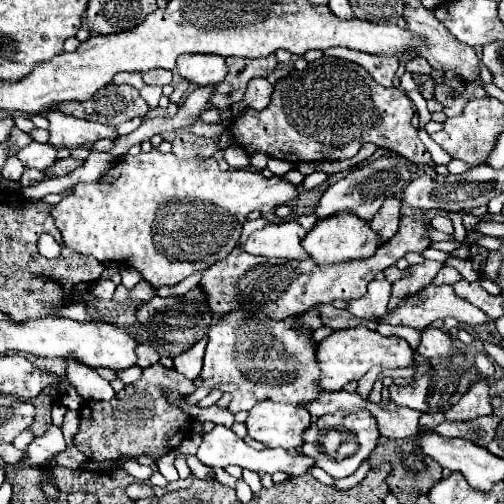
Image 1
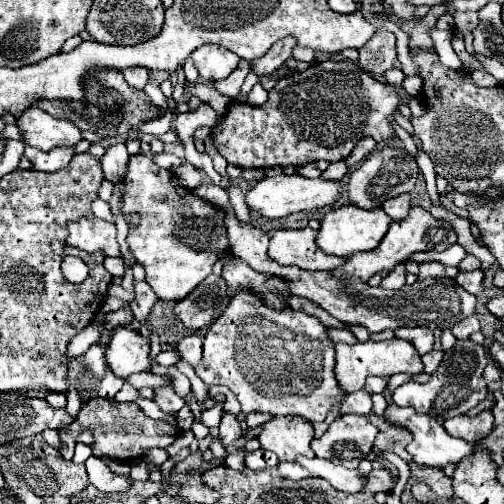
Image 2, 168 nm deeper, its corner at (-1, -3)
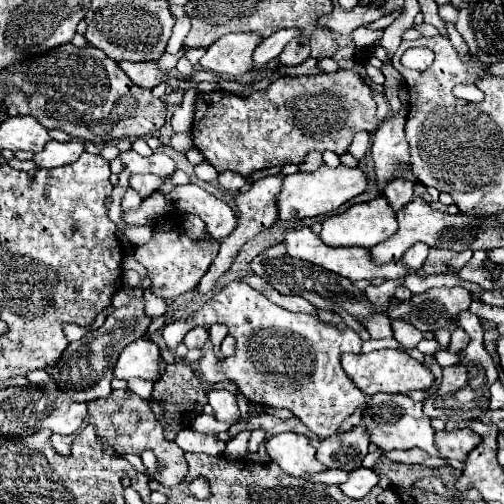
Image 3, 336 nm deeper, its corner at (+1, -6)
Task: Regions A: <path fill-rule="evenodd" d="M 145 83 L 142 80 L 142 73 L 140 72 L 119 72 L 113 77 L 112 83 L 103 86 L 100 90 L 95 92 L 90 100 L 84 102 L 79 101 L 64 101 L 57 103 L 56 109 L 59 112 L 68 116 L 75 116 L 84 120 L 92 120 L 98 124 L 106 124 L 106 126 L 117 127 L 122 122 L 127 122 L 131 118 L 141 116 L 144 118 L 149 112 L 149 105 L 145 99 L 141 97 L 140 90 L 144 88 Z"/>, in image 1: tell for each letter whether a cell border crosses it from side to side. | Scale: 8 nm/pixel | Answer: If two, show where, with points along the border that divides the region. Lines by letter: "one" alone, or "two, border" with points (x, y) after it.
A: two, border (112, 83), (133, 85), (139, 91)

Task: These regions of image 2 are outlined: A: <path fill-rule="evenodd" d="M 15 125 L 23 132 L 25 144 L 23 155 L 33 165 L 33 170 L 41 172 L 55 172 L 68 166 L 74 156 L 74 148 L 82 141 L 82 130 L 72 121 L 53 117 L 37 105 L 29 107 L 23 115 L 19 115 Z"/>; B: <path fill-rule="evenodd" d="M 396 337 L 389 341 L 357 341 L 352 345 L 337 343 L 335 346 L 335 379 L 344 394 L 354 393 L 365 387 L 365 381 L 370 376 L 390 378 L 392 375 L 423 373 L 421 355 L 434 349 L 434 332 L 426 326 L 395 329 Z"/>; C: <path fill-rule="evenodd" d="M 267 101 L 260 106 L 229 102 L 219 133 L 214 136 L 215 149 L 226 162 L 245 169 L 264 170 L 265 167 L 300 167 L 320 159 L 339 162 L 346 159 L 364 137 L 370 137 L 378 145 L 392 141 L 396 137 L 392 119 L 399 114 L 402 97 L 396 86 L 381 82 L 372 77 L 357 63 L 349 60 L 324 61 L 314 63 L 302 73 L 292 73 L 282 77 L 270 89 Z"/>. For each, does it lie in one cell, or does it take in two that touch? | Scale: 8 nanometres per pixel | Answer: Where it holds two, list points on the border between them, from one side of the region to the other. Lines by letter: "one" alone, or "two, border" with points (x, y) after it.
A: two, border (25, 146), (35, 146), (44, 151), (55, 146), (72, 147)
B: two, border (395, 337), (407, 340), (420, 356)
C: one

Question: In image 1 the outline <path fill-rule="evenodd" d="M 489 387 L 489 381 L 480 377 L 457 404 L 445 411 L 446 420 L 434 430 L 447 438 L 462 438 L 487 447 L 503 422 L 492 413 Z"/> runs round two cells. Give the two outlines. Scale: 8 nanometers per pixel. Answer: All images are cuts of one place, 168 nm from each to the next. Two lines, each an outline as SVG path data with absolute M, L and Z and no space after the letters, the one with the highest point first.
M480 377L480 380L468 388L468 392L459 399L457 404L445 411L447 421L452 423L467 422L480 418L480 416L491 415L489 387L489 381Z
M492 413L467 422L452 423L446 419L434 430L447 438L462 438L477 446L487 447L487 444L495 438L496 430L502 422L502 419Z

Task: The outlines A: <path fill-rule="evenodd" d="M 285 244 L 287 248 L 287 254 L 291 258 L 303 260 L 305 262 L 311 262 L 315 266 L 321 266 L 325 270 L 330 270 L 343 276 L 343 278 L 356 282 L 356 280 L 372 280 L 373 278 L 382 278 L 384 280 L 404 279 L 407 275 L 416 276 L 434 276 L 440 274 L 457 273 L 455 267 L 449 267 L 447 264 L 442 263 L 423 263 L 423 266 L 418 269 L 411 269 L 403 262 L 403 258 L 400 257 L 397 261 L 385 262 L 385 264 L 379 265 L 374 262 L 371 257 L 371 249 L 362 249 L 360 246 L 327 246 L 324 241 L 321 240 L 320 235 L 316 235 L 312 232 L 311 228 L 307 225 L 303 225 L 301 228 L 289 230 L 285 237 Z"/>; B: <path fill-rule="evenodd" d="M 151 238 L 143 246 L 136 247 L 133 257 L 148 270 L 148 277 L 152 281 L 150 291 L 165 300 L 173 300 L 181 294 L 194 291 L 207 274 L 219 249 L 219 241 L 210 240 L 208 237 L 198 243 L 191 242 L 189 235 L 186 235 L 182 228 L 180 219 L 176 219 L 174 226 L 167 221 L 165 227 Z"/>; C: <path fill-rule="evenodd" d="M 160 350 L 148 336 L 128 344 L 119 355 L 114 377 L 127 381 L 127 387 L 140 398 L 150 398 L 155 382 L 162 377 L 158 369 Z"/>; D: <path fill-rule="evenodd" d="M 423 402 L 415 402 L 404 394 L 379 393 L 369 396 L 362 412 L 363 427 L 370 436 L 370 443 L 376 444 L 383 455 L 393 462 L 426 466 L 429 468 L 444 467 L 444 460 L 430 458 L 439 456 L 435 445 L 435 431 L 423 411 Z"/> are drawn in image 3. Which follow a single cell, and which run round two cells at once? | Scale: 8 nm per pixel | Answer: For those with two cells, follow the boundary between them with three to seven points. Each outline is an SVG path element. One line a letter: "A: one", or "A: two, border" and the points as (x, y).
A: one
B: one
C: two, border (126, 380), (137, 377), (150, 380), (153, 383)
D: two, border (383, 452), (395, 448), (420, 448), (430, 455)

